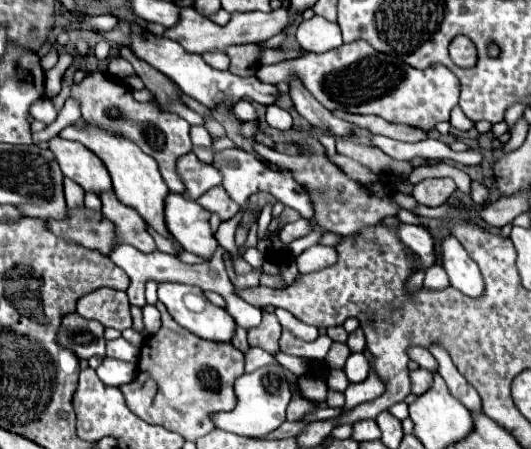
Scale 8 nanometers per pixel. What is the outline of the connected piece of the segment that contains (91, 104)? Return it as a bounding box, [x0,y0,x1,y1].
[69,71,191,193]

